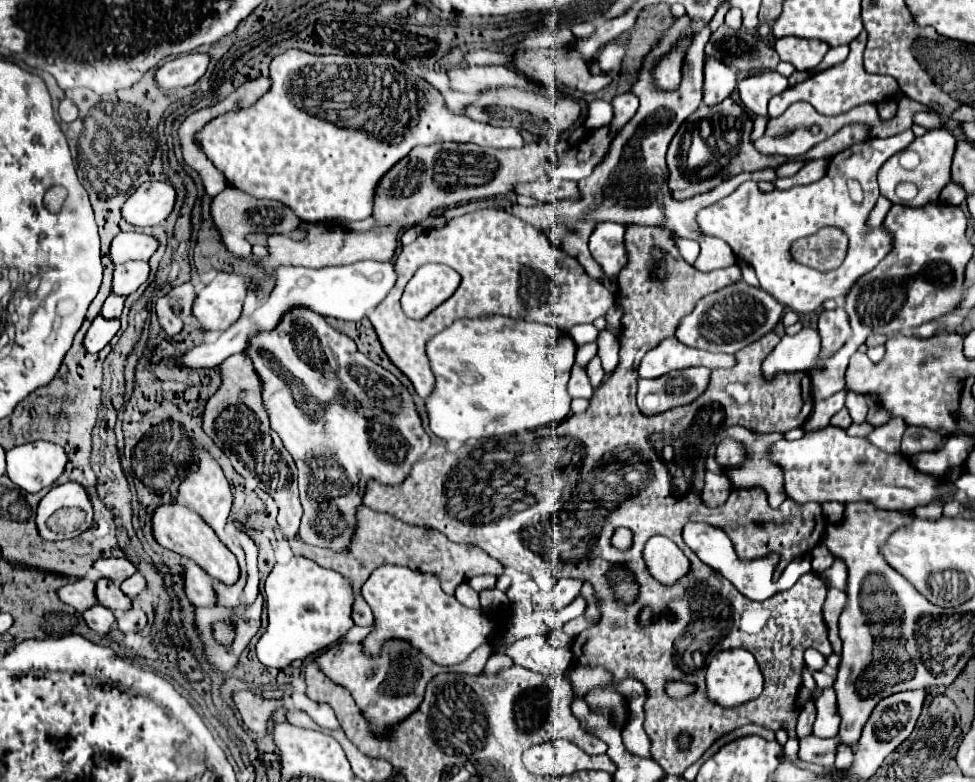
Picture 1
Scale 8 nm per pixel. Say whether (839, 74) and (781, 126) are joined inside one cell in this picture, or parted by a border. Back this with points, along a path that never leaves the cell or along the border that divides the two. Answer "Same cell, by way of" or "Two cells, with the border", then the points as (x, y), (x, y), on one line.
Two cells, with the border (769, 118), (779, 117), (792, 103), (797, 102), (810, 103), (816, 111), (825, 116), (838, 116), (848, 112)

